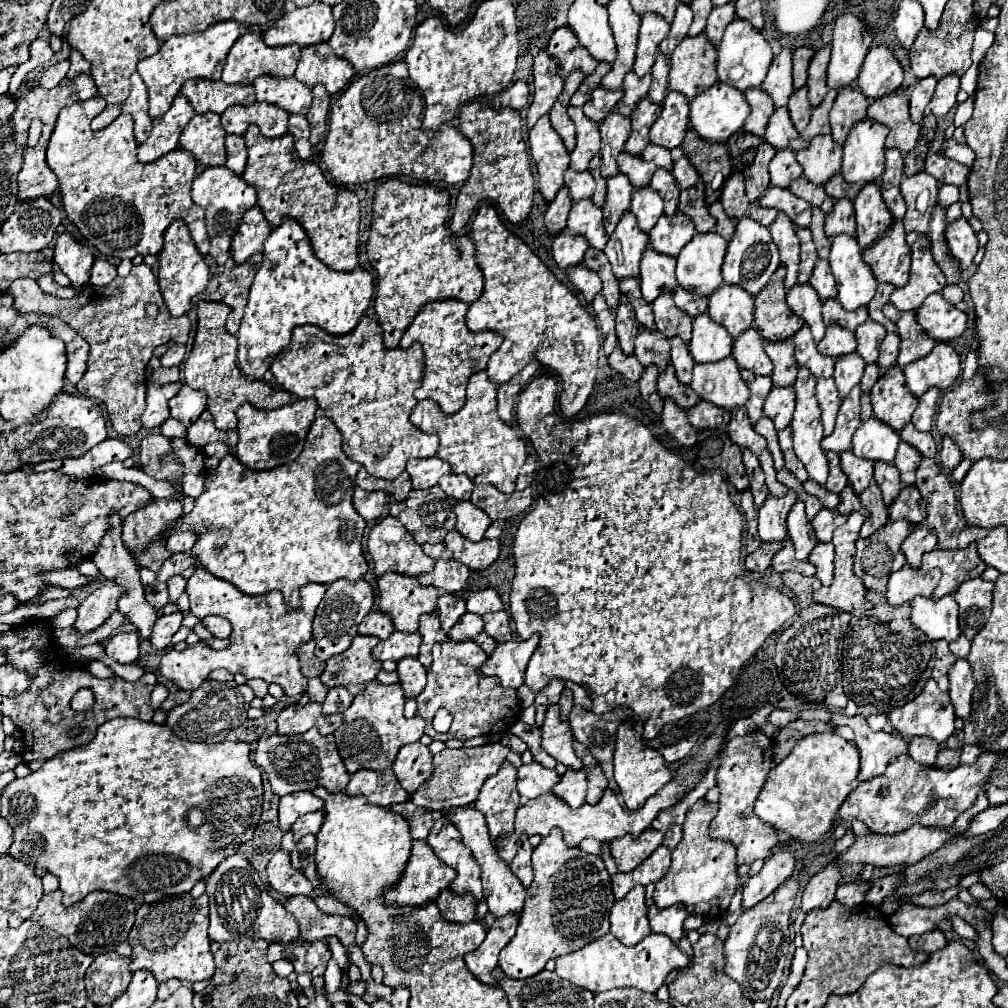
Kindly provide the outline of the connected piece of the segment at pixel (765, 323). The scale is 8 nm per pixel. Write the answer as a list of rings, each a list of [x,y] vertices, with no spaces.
[[[778,267],[778,273],[772,275],[770,283],[762,293],[754,297],[756,313],[754,327],[766,341],[784,341],[794,337],[798,329],[804,325],[798,315],[794,315],[786,305],[786,289],[784,289],[786,269]]]

